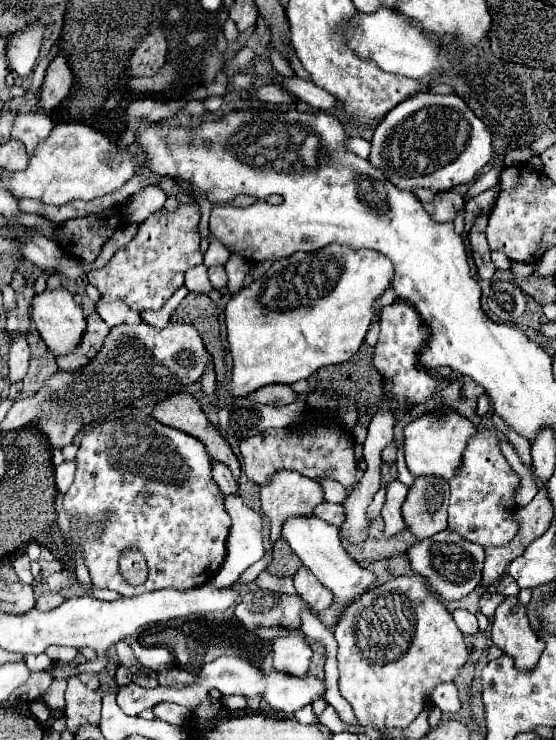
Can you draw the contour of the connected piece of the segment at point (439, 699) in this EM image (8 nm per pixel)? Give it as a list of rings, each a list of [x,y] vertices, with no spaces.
[[[451,682],[435,686],[435,692],[431,692],[431,702],[437,708],[441,708],[441,712],[447,712],[447,714],[455,714],[461,708],[459,696],[457,696],[457,688]]]

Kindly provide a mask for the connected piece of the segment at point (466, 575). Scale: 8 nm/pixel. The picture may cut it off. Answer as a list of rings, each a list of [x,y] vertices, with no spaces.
[[[449,528],[435,534],[433,538],[415,542],[411,548],[407,548],[405,554],[409,558],[411,568],[423,578],[427,578],[431,588],[439,592],[445,600],[465,598],[479,585],[486,556],[482,546],[467,542]]]

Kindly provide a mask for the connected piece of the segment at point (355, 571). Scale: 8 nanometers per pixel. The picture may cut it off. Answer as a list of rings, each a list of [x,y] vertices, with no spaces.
[[[291,516],[283,522],[281,526],[281,534],[283,534],[283,540],[289,542],[291,550],[301,558],[303,566],[309,568],[317,580],[327,586],[333,596],[335,596],[335,602],[341,604],[343,608],[347,608],[355,596],[359,596],[363,590],[367,590],[367,586],[375,580],[373,572],[367,570],[367,568],[361,568],[343,548],[341,548],[341,538],[339,538],[339,528],[311,516]]]

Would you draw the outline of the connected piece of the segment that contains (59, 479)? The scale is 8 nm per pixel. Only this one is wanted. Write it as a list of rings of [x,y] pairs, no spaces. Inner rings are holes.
[[[75,460],[73,462],[63,462],[59,468],[55,468],[55,482],[57,482],[57,492],[65,494],[73,482],[75,474]]]

